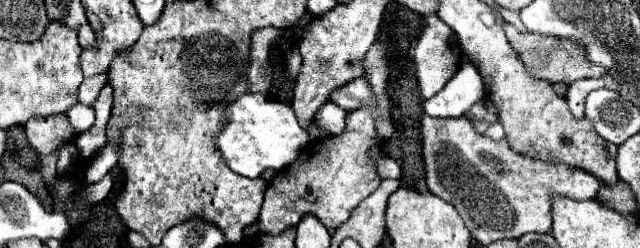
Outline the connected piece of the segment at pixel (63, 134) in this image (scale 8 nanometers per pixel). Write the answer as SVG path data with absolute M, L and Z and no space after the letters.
M55 114L51 118L31 118L31 122L25 124L25 132L29 144L38 154L51 154L63 142L71 142L77 138L65 114Z

